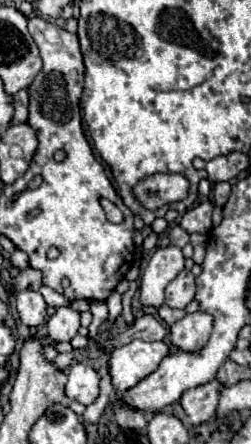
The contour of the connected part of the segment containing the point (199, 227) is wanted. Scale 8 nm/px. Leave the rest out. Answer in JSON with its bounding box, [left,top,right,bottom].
[180,201,212,233]

